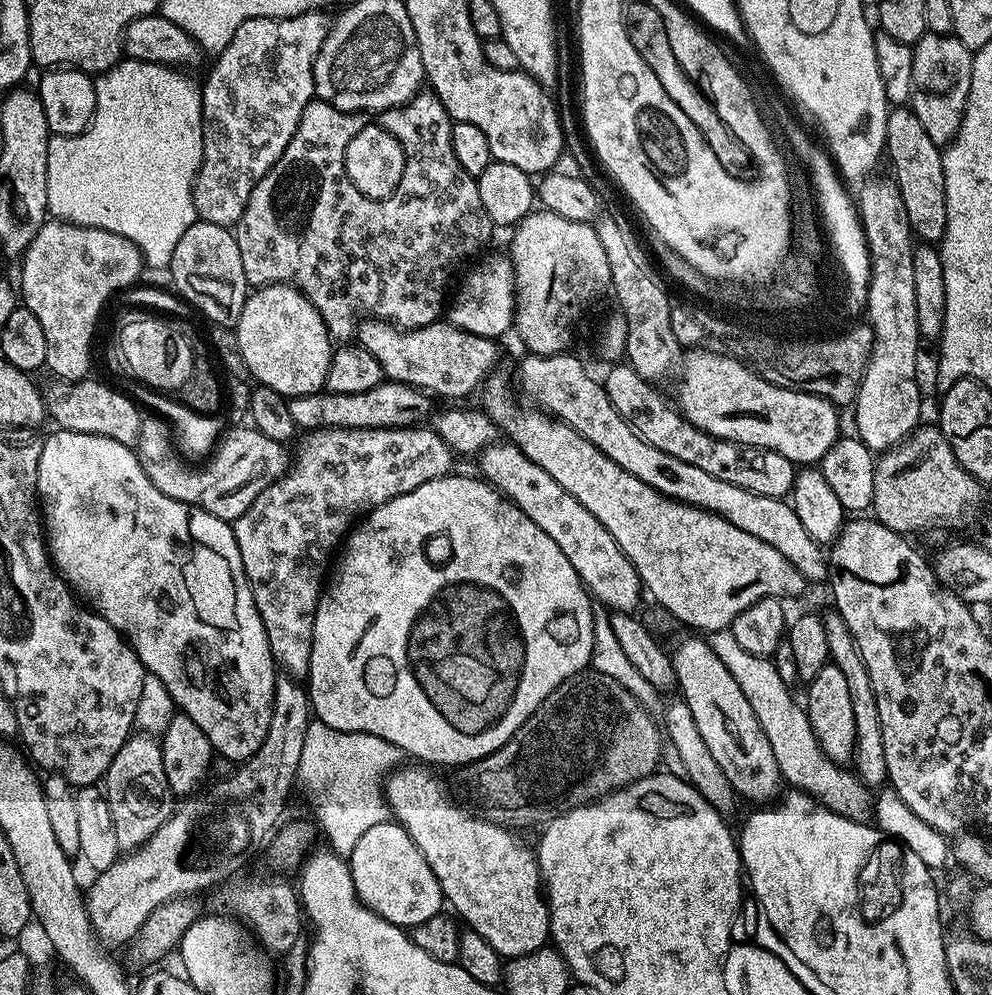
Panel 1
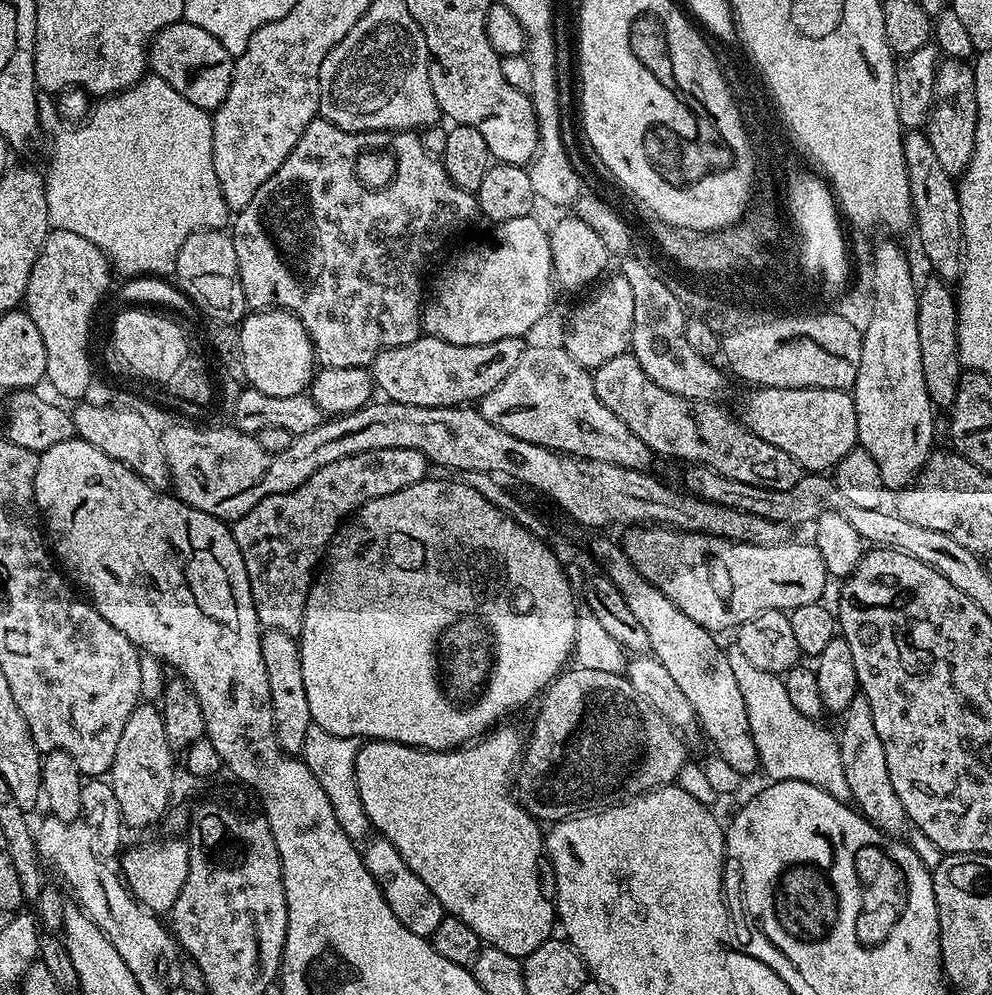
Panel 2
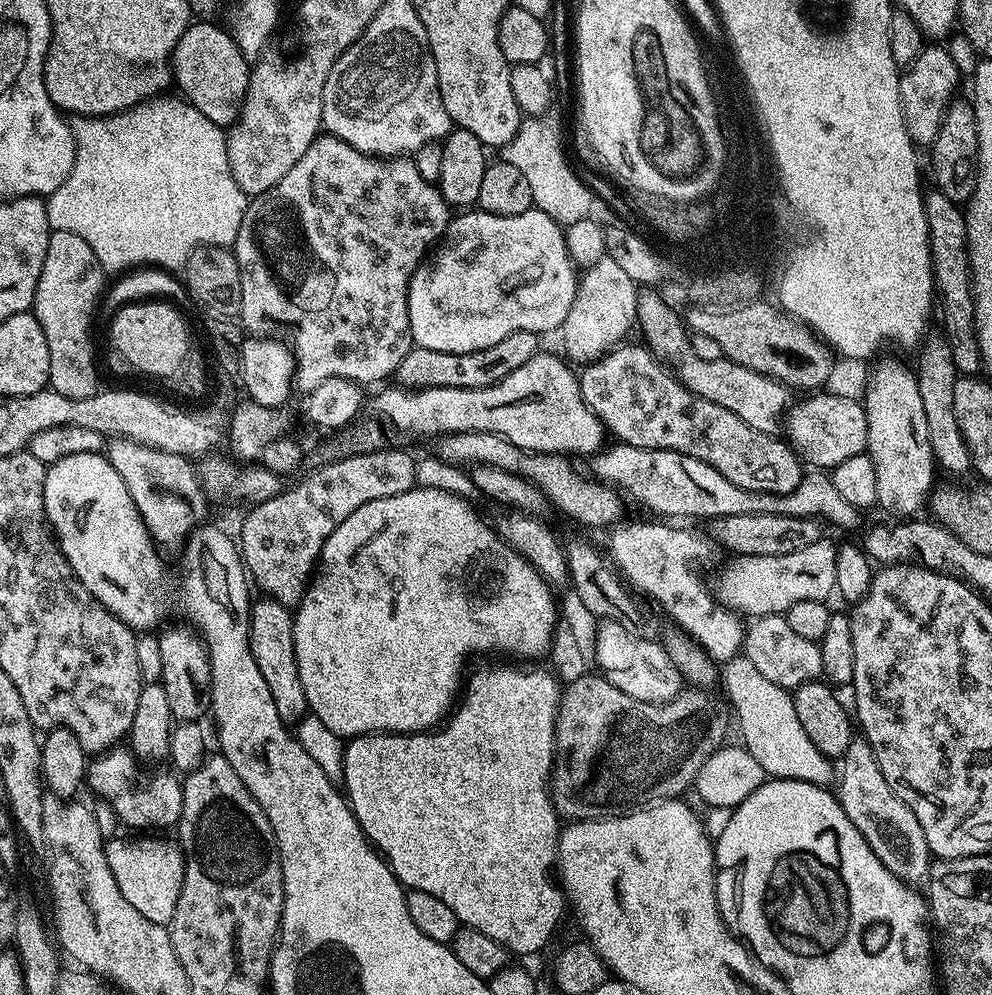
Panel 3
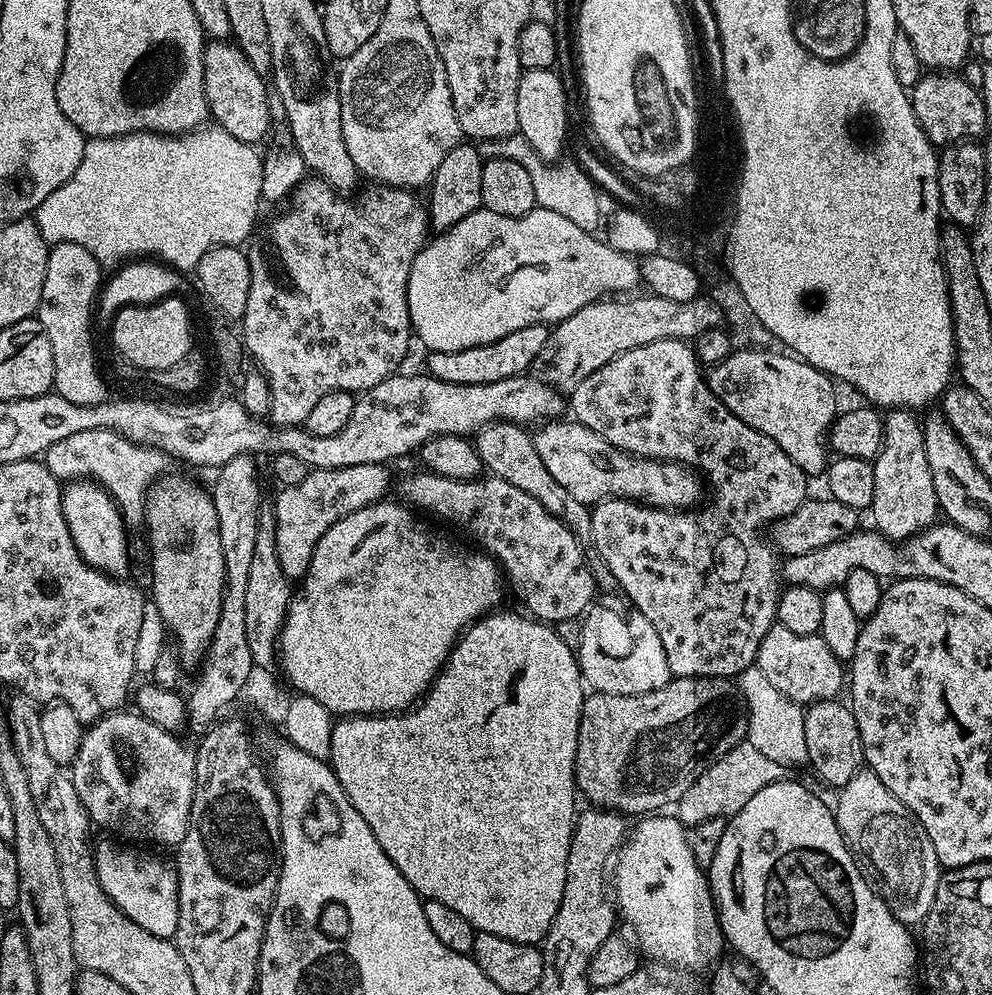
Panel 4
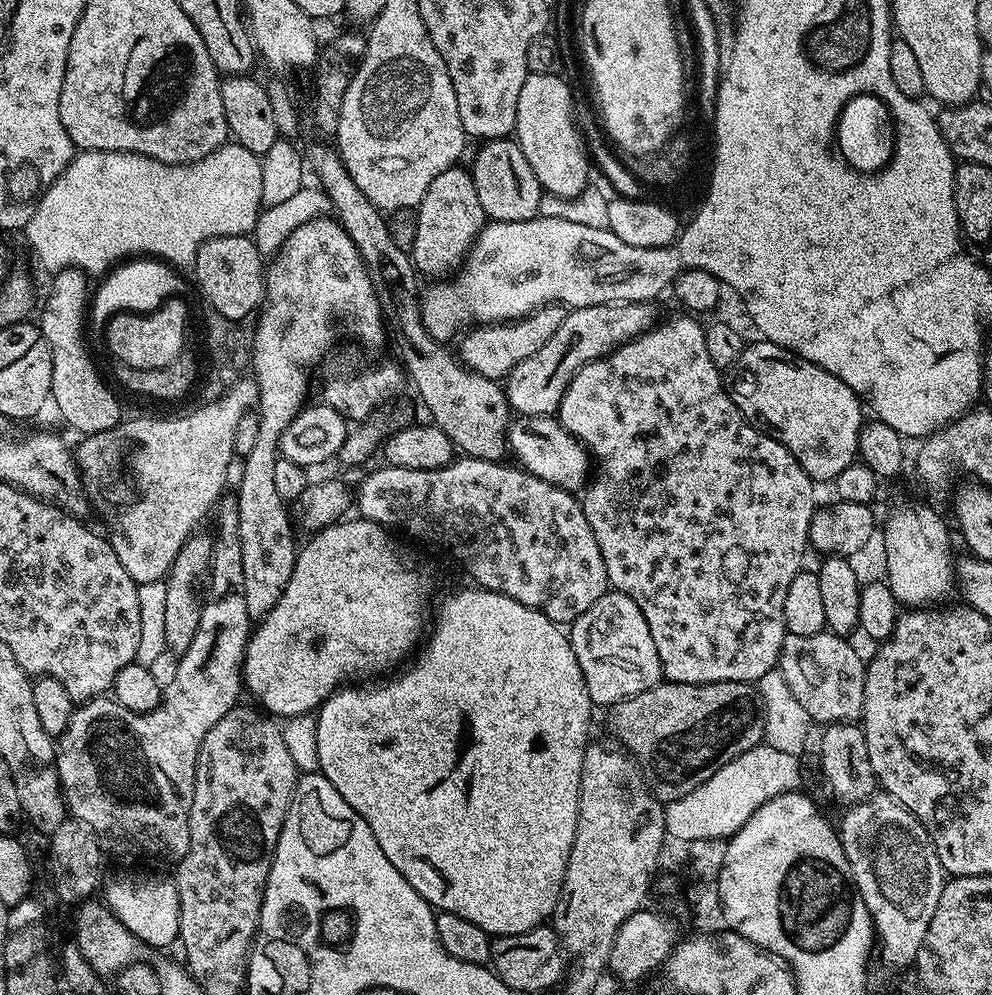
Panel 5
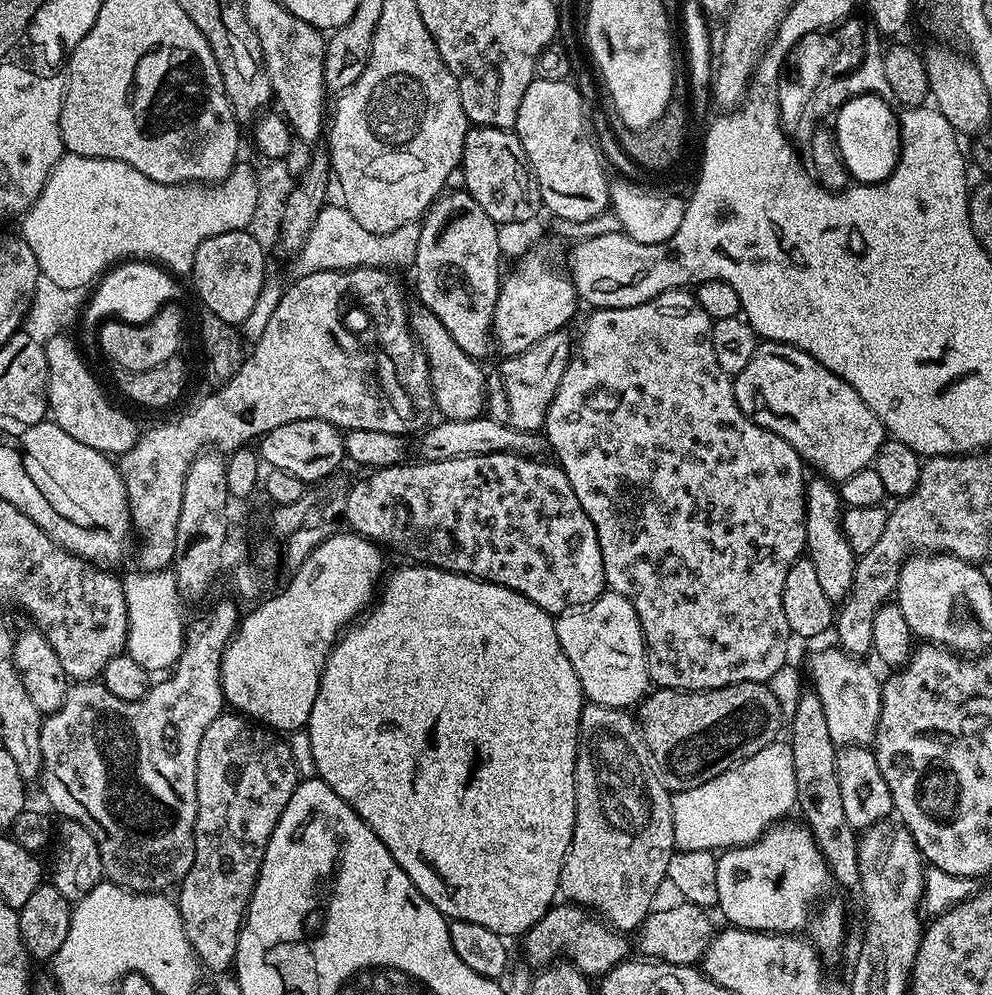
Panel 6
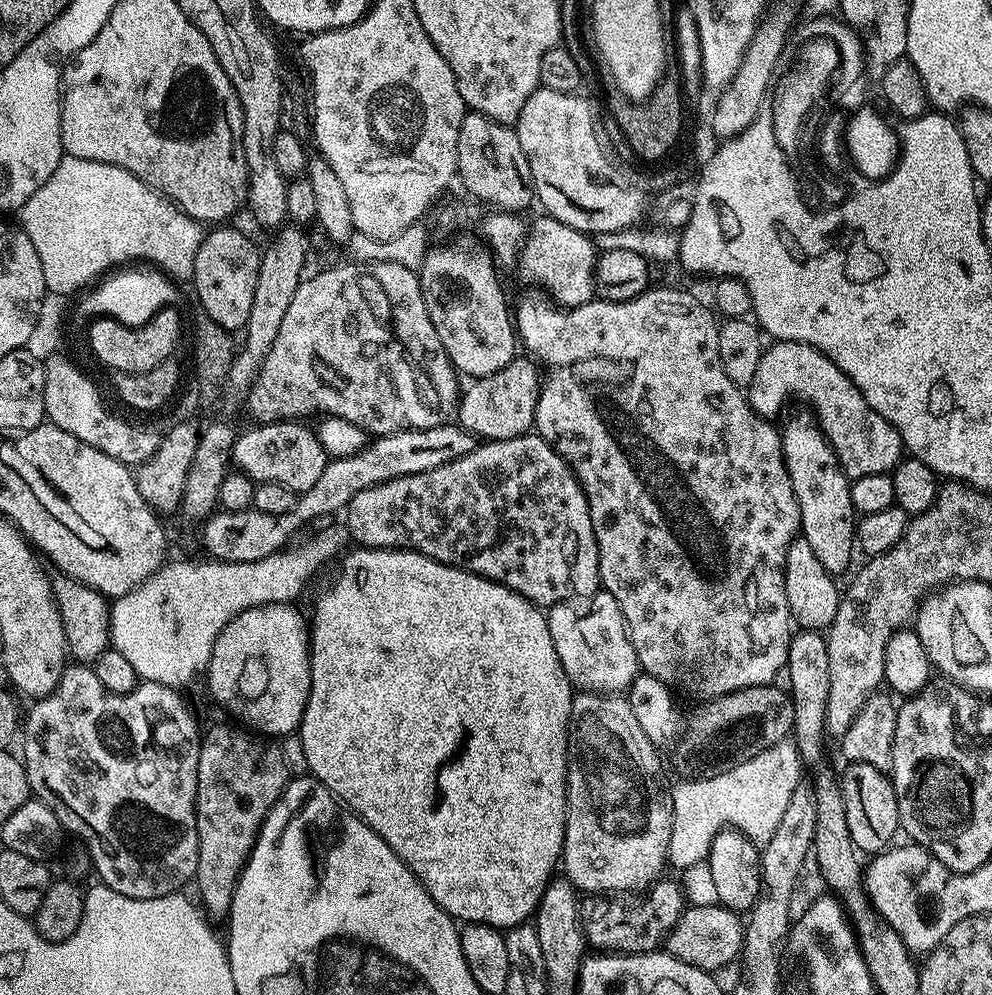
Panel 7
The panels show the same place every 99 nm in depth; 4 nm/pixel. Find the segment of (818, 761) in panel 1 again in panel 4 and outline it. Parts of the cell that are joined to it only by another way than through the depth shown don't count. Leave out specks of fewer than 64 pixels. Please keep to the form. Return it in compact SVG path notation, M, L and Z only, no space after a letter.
M755 666L747 668L738 677L740 693L744 696L744 701L748 704L748 738L747 743L753 744L766 758L778 762L786 770L792 770L795 764L808 764L808 751L806 750L806 726L804 725L804 708L796 704L782 690L777 690L770 681L766 679L766 674Z

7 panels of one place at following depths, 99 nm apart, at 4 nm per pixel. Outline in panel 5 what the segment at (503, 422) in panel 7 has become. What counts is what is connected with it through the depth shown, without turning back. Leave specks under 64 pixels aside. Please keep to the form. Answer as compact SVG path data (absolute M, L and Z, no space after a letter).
M634 302L571 309L565 315L562 326L558 326L558 331L546 341L546 346L542 346L538 354L526 358L526 362L518 362L518 366L514 366L512 373L506 377L503 389L509 409L521 416L556 416L569 382L582 366L592 360L600 360L621 344L657 327L656 306L652 302Z

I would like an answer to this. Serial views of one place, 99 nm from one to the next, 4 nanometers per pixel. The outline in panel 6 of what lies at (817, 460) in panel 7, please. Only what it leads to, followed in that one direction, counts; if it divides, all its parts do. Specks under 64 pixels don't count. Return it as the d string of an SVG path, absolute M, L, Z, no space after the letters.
M823 478L809 479L804 489L806 514L806 559L814 562L814 571L818 574L818 583L833 605L843 604L850 594L854 582L854 570L858 557L848 544L848 537L842 527L842 501L837 485Z

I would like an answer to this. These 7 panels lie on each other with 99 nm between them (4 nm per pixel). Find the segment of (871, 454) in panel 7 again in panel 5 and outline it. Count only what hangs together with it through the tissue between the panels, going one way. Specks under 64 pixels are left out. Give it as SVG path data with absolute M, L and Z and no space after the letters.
M760 338L757 341L757 344L749 343L738 362L734 362L732 367L727 369L728 396L749 424L756 425L760 431L780 440L782 446L786 446L786 450L794 454L794 458L802 466L802 470L806 470L812 481L836 481L838 474L842 474L846 466L857 463L858 460L860 429L866 423L866 412L860 397L854 390L850 390L850 386L846 386L846 382L822 370L822 366L796 356L790 350L772 344L766 339Z

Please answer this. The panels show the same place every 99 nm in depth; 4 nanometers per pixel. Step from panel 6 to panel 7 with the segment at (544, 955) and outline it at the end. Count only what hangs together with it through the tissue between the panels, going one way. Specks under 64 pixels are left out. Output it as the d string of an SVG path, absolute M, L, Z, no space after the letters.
M661 878L652 885L651 888L647 889L643 893L644 900L636 900L640 898L609 898L604 894L588 894L580 900L580 927L584 930L584 938L587 947L592 950L599 950L604 954L619 954L622 956L637 956L639 952L655 952L667 941L667 938L671 932L676 928L676 923L679 922L680 916L683 915L686 909L686 902L684 902L684 892L675 884L672 880L667 880L667 878Z

